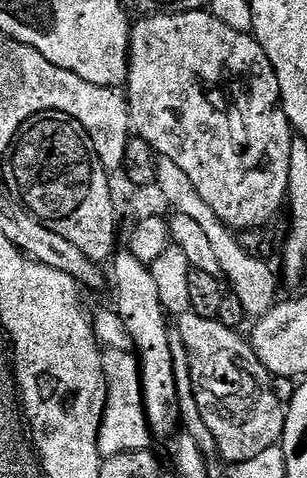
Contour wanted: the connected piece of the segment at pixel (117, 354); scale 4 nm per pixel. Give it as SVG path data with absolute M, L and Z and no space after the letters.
M106 350L101 357L101 372L105 375L107 389L105 412L97 438L97 447L102 456L150 450L151 432L141 392L141 364L137 362L136 354L133 351Z

